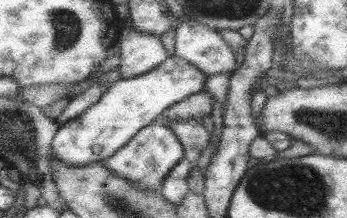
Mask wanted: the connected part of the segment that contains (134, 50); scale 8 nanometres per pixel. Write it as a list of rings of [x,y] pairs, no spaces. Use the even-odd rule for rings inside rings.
[[[125,24],[118,32],[117,46],[120,55],[117,69],[121,79],[151,72],[168,57],[159,36],[133,30]]]

